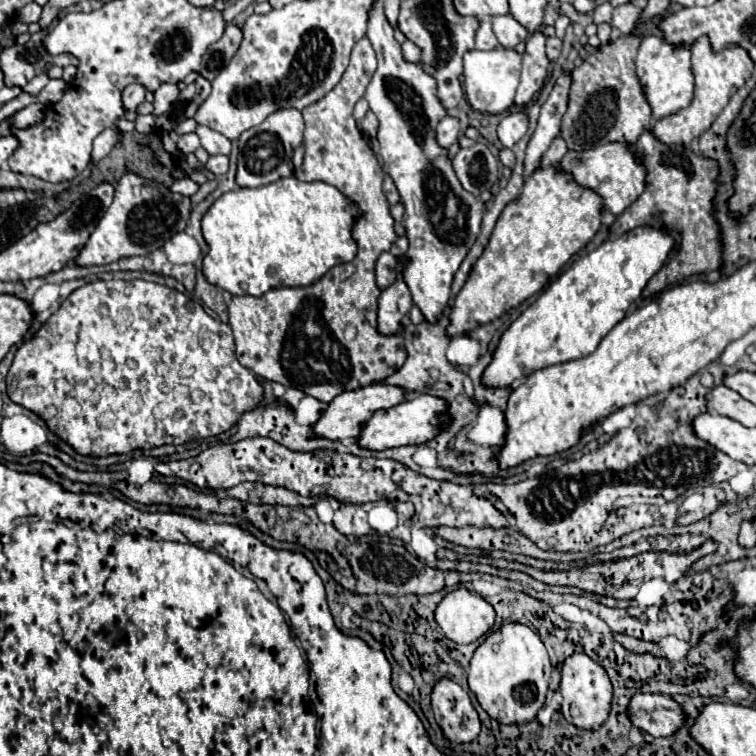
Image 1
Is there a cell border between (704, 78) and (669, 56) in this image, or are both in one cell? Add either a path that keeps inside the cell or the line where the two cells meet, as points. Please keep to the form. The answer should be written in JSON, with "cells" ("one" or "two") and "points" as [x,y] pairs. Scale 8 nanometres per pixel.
{"cells":"two","points":[[653,121],[678,113],[681,109],[688,107],[689,103],[693,100],[695,82],[693,70],[691,69],[691,46]]}

